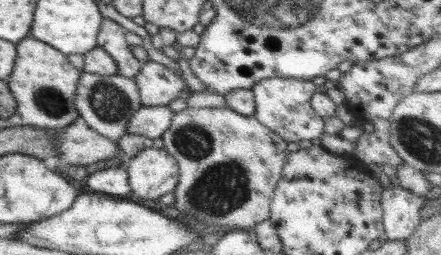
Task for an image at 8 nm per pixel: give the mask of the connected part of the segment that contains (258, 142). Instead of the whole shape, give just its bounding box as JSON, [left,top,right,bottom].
[162,107,289,231]

